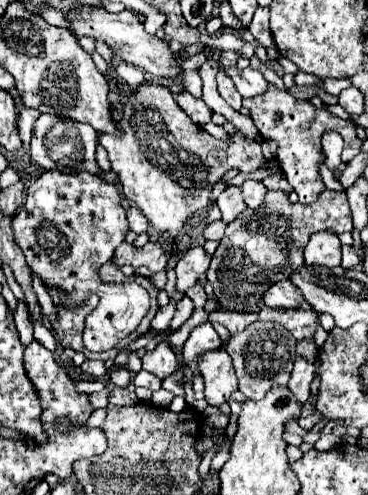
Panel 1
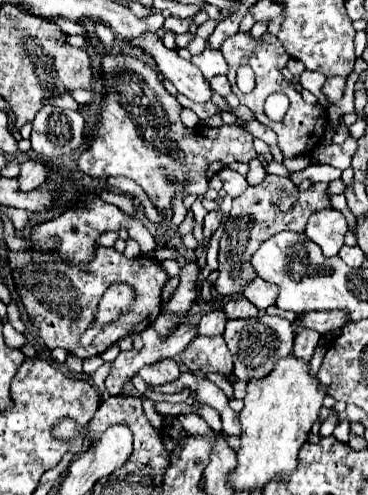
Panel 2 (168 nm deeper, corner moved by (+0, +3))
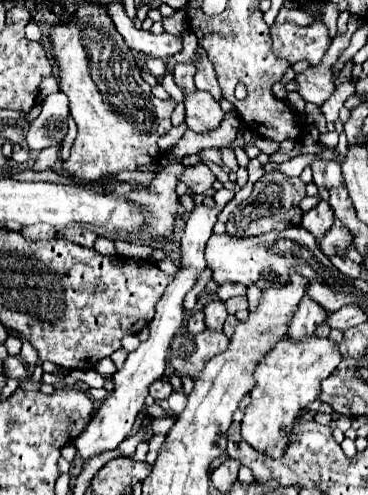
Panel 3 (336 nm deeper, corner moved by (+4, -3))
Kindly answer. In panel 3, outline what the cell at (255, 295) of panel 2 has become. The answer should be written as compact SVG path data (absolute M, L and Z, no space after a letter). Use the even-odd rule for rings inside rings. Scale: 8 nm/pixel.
M225 283L225 285L221 285L221 289L219 289L219 293L217 293L217 297L221 299L221 301L227 301L227 299L231 299L231 297L239 297L239 295L247 295L247 287L245 285L239 285L239 283Z

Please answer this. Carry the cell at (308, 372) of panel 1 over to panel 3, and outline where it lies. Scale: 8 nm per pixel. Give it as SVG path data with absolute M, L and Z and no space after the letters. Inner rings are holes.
M303 297L297 311L293 313L293 317L289 321L287 335L295 341L311 337L315 333L317 325L321 325L325 321L325 315L327 315L327 311L321 305L313 303L313 299L309 299L309 297Z

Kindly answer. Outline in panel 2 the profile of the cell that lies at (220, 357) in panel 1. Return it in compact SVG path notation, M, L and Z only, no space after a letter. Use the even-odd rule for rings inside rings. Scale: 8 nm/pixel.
M197 335L179 355L183 359L183 365L189 371L215 371L215 373L225 373L233 371L233 359L231 353L223 341L221 335L217 337L201 337Z

